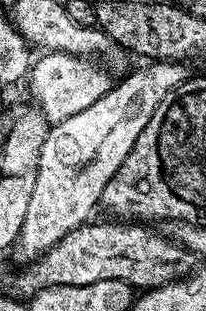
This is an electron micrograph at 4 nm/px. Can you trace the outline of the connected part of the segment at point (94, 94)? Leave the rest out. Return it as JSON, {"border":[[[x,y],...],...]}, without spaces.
{"border":[[[46,52],[41,55],[42,59],[35,61],[31,65],[28,83],[30,82],[30,94],[34,97],[34,102],[37,109],[40,111],[43,118],[47,123],[53,124],[66,120],[68,117],[73,116],[76,112],[82,112],[84,109],[91,107],[95,104],[112,87],[112,79],[106,74],[101,74],[96,67],[93,66],[93,61],[87,60],[85,57],[76,54],[60,54],[57,52]]]}

